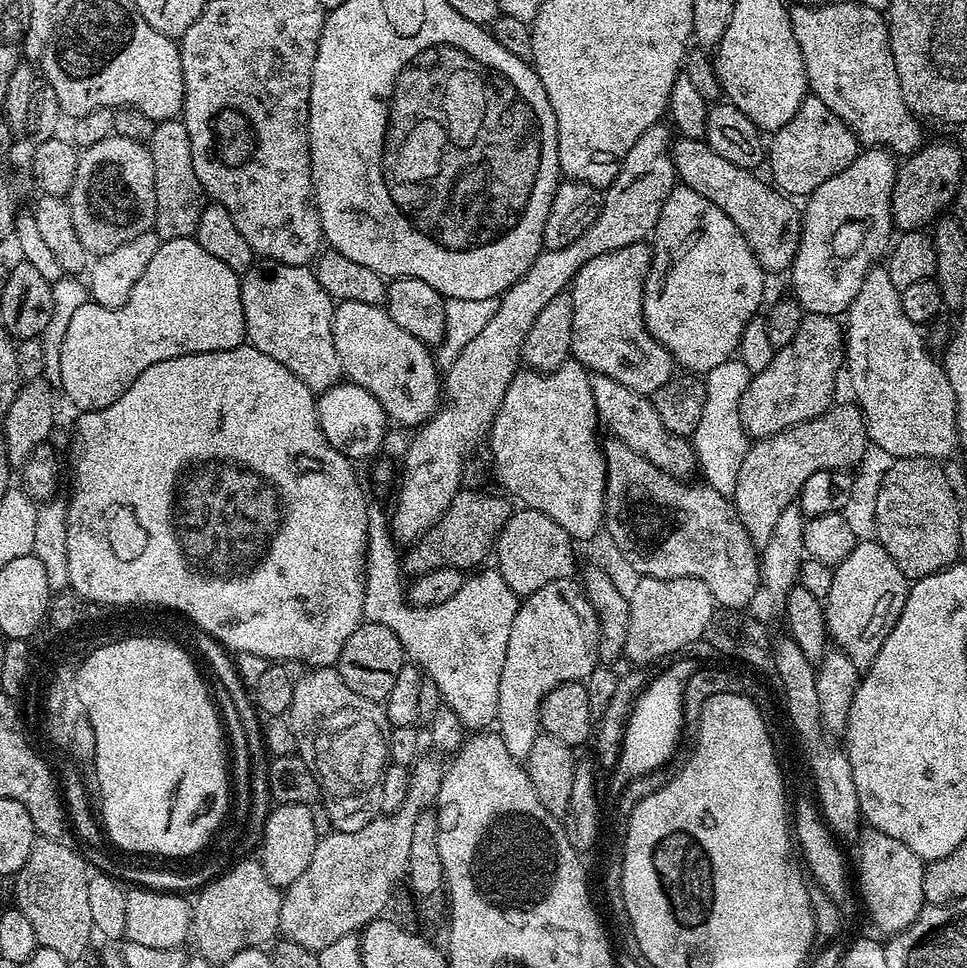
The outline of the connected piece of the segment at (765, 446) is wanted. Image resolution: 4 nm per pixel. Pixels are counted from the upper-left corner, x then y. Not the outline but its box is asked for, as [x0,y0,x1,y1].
[731,402,870,546]

